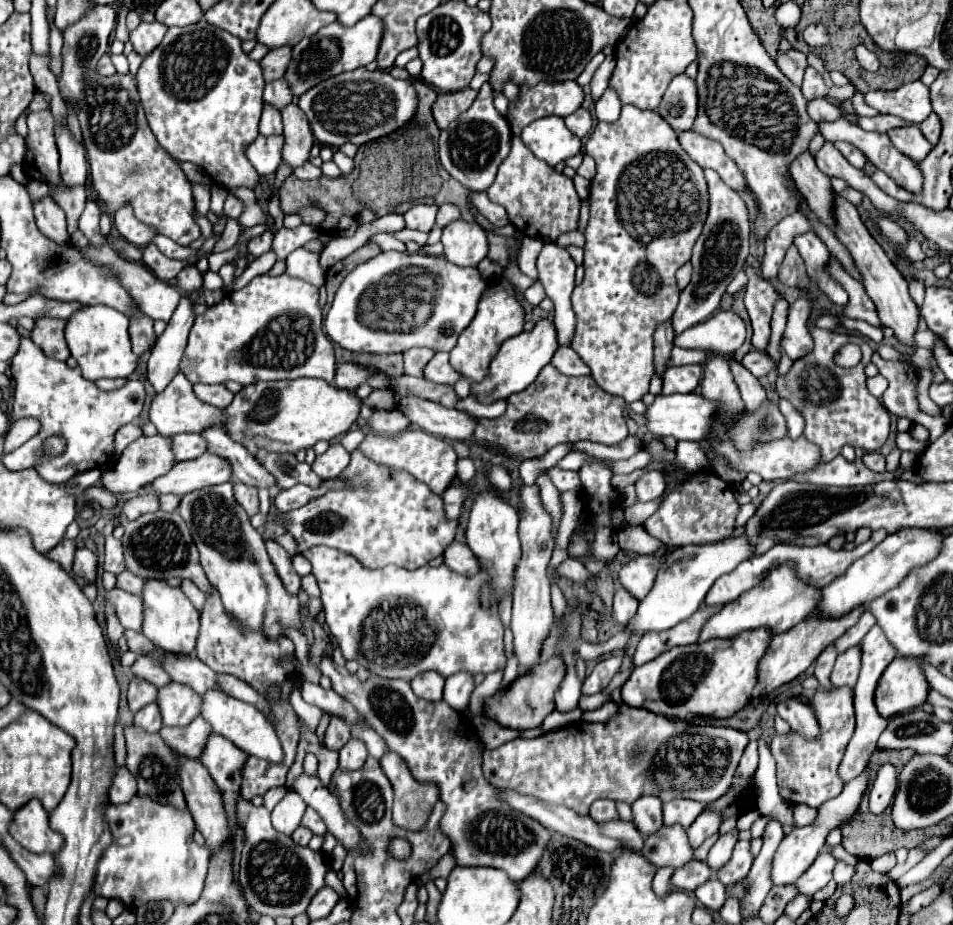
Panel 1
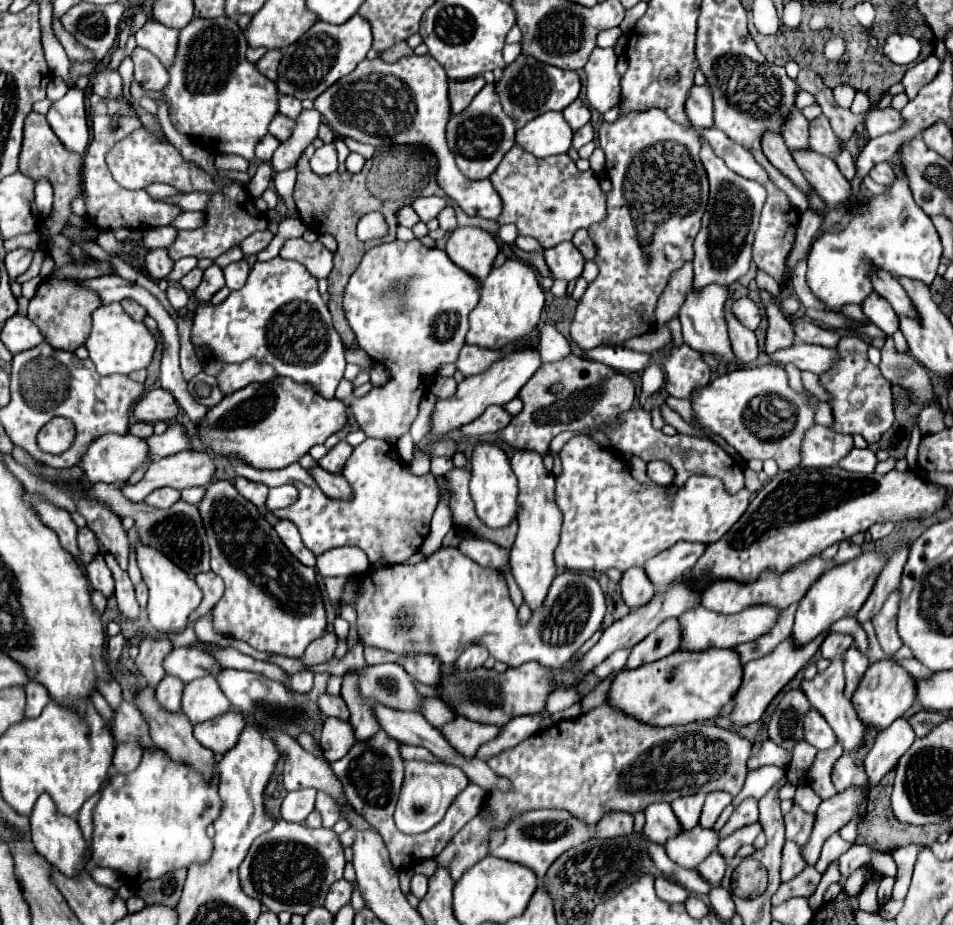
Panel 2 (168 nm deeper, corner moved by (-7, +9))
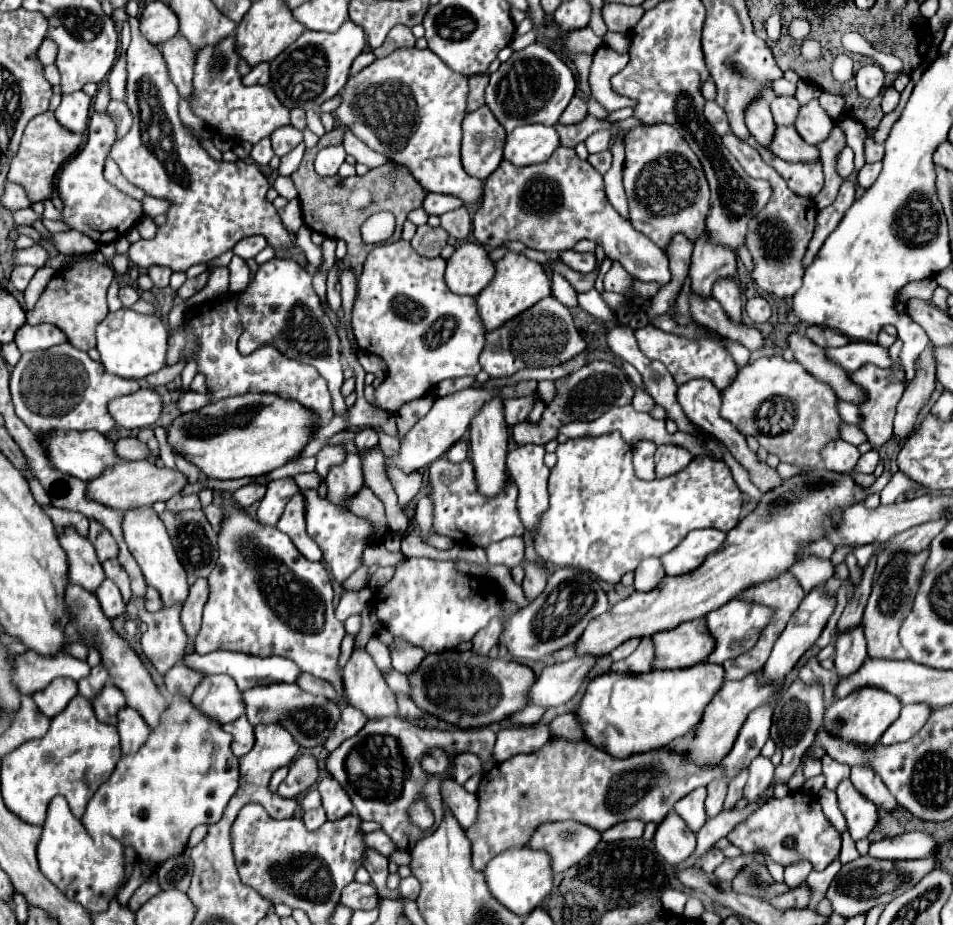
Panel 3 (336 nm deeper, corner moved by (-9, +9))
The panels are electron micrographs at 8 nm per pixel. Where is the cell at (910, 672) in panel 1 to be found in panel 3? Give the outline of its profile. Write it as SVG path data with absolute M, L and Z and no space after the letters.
M865 686L859 690L853 690L849 696L841 698L835 702L835 706L827 708L823 728L827 732L847 740L847 742L865 742L865 744L877 744L881 734L897 720L901 712L901 702L897 696L875 688L875 686Z

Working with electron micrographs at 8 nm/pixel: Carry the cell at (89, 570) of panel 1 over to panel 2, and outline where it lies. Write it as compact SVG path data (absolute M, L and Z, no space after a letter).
M99 554L91 564L87 564L87 578L93 590L99 590L105 598L113 596L113 578L111 578L111 570L107 568L103 554Z

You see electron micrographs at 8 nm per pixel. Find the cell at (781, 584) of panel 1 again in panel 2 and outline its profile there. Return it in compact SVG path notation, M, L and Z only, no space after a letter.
M697 604L697 606L693 606L693 610L685 610L685 614L681 614L677 618L681 622L679 650L701 652L701 650L709 650L709 648L735 648L743 642L757 640L761 634L765 634L769 628L773 628L773 622L777 618L779 618L779 610L775 610L773 606L751 606L751 608L743 610L741 614L723 616L723 614L709 612L707 608Z

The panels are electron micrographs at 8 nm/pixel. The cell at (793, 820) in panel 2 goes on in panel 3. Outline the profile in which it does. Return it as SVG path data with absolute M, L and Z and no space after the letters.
M799 790L791 792L783 800L773 798L765 802L747 820L735 826L727 834L727 840L737 848L741 848L743 854L755 852L757 848L765 848L771 860L783 866L787 866L795 858L807 858L815 870L825 870L825 866L831 864L841 850L841 836L825 818L817 796L803 794Z

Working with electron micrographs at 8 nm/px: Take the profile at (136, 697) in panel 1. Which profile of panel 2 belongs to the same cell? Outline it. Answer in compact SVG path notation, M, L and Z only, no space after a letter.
M145 638L139 644L139 656L135 658L135 664L141 676L145 678L147 686L155 688L163 680L165 670L161 662L165 654L169 654L169 650L173 650L173 644L169 638Z

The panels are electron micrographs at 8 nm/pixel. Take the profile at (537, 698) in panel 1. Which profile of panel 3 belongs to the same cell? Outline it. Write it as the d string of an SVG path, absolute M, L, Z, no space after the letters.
M447 650L429 654L415 670L415 676L409 676L409 682L411 698L419 708L457 728L481 728L523 710L529 704L535 674L529 666L513 660L491 660L471 652Z

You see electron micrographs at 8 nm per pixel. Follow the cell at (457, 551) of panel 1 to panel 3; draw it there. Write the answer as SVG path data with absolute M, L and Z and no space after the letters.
M507 538L507 540L493 542L485 548L487 562L491 566L515 568L523 560L523 548L525 548L523 538Z

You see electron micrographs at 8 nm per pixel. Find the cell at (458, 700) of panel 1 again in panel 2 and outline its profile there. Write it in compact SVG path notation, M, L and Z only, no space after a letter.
M473 644L473 646L469 646L469 648L459 656L459 660L455 662L455 666L457 666L457 670L473 670L473 668L483 666L483 662L487 660L487 656L489 656L489 652L485 650L485 646Z

